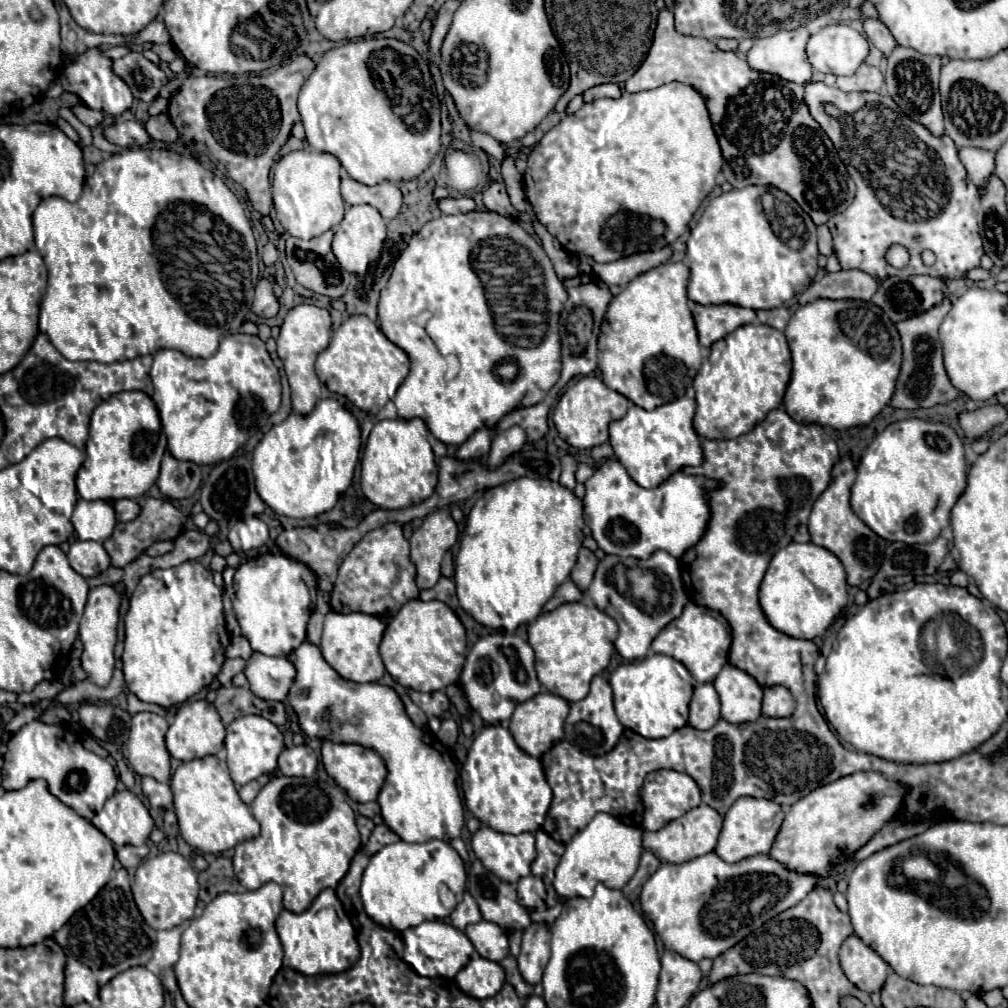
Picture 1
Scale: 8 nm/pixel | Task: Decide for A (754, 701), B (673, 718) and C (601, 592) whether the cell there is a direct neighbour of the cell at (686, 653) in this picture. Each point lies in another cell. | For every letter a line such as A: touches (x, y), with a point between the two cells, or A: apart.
A: touches (718, 672)
B: touches (678, 661)
C: touches (666, 625)

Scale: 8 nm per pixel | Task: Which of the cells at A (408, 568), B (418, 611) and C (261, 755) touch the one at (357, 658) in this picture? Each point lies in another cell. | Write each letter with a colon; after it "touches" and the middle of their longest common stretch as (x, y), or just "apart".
A: touches (356, 611)
B: touches (380, 648)
C: apart

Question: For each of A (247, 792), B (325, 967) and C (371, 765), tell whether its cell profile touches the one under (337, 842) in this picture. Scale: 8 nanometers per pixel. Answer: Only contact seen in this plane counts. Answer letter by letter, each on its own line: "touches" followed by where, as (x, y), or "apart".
A: touches (257, 793)
B: touches (311, 903)
C: touches (341, 788)

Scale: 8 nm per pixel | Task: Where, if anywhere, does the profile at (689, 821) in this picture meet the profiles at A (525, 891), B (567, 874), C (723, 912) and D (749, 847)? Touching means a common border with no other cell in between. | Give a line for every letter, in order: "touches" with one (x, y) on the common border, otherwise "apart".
A: apart
B: touches (642, 840)
C: touches (689, 859)
D: touches (719, 833)

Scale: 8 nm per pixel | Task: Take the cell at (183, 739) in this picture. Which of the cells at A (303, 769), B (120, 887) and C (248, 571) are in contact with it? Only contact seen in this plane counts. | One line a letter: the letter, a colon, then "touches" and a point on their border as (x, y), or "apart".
A: apart
B: apart
C: apart

